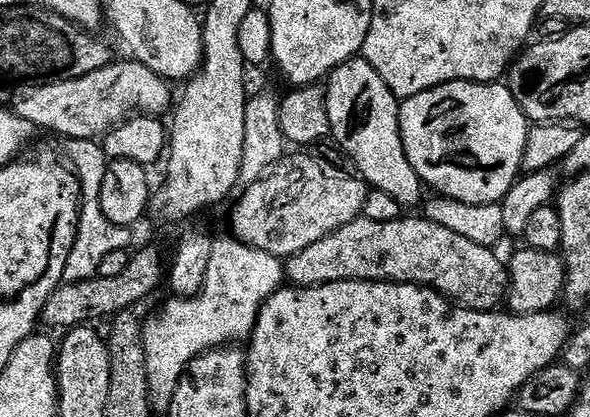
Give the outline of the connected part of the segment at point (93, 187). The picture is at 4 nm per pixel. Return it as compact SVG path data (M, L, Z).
M68 140L66 145L65 157L75 176L79 178L79 196L81 198L75 242L69 251L69 259L65 259L65 271L63 272L64 282L72 285L78 281L88 281L90 277L98 277L101 261L105 255L122 249L130 250L132 248L132 230L126 225L111 223L105 217L105 211L101 209L101 183L105 183L105 171L109 164L102 144L98 140Z

